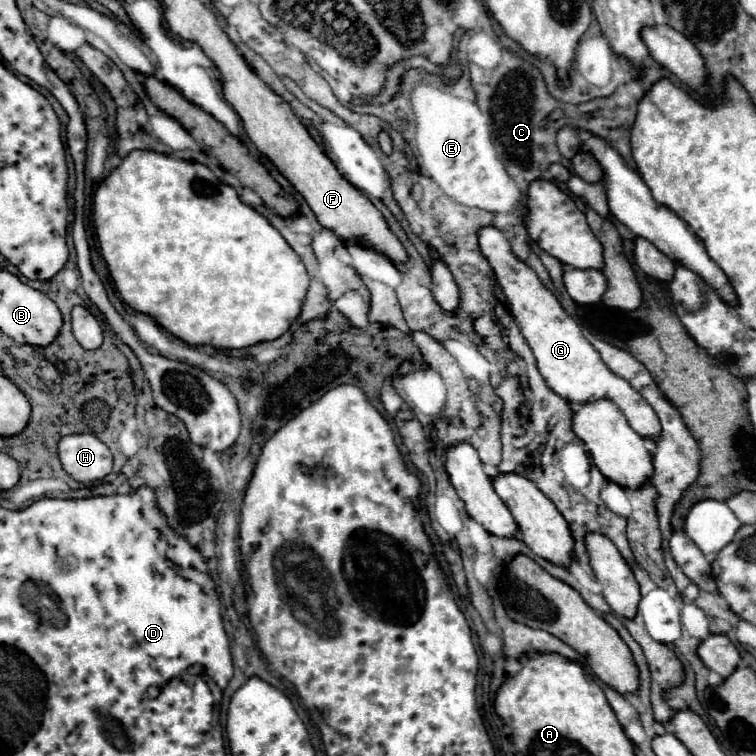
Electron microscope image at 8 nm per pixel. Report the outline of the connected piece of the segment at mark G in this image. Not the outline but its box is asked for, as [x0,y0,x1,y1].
[479,228,661,440]

